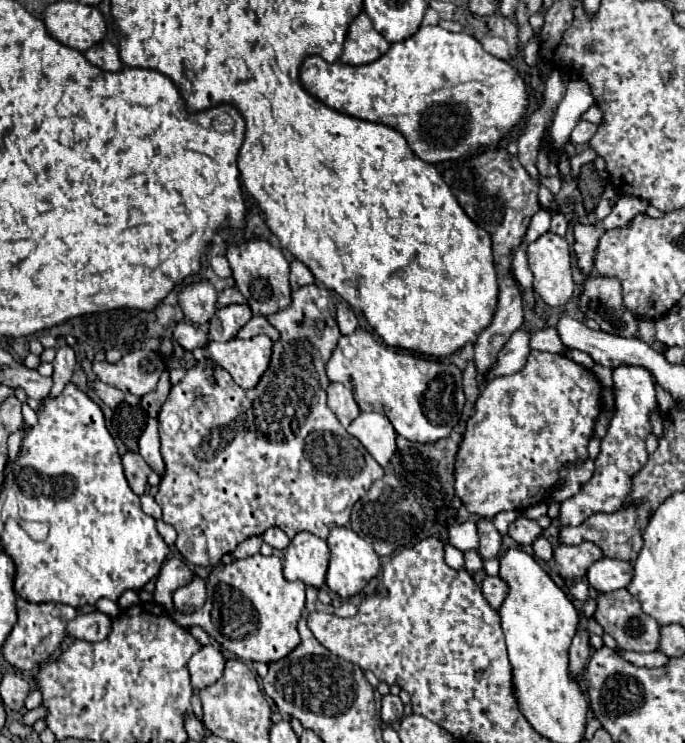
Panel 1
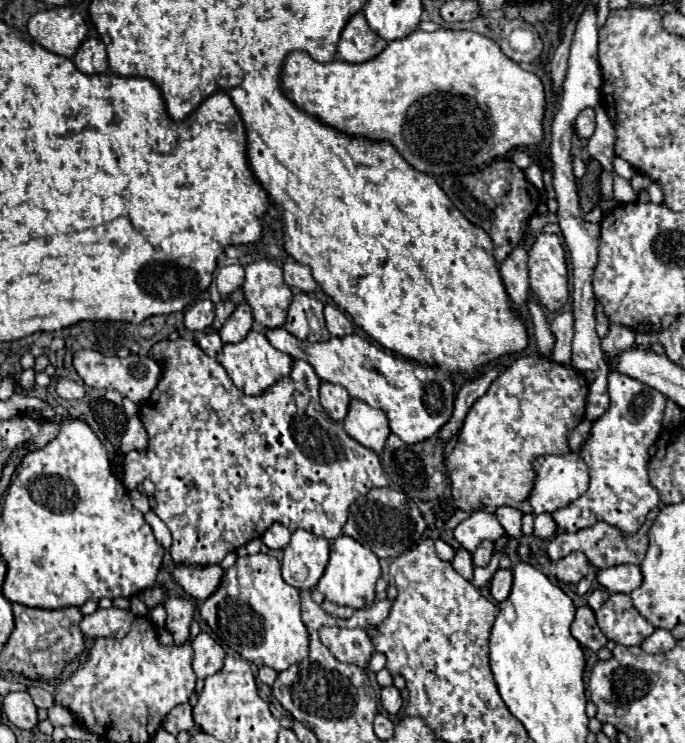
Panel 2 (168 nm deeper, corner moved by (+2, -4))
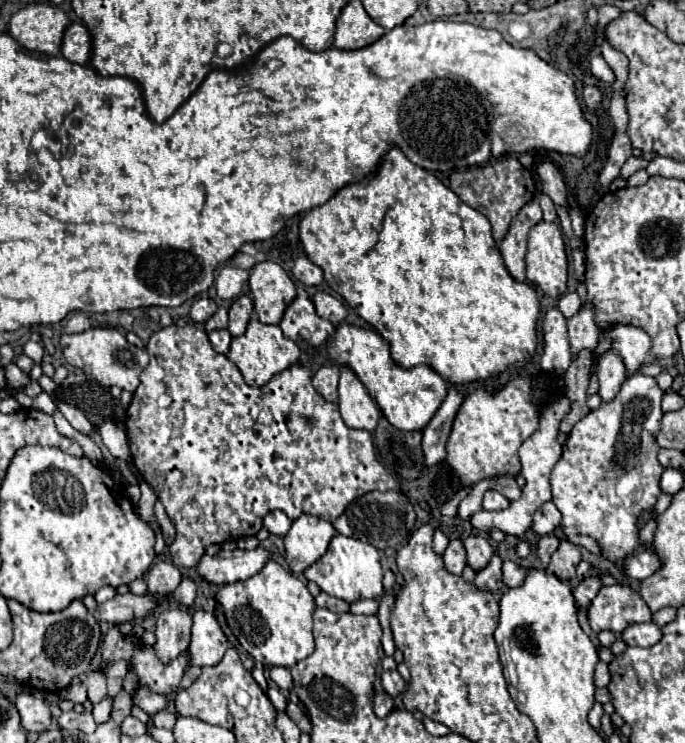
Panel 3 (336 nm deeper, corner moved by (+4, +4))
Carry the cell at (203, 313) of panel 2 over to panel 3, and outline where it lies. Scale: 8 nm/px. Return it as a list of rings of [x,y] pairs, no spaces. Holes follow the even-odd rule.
[[[200,297],[190,307],[190,319],[196,323],[204,323],[214,315],[216,309],[218,309],[218,305],[210,297]]]

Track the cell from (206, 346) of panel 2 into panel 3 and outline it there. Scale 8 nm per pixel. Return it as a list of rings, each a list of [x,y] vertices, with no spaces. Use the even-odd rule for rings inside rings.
[[[226,329],[210,331],[210,333],[208,333],[208,339],[210,339],[214,351],[218,351],[218,353],[228,353],[228,347],[230,347],[230,339],[232,339],[232,335],[230,335]]]

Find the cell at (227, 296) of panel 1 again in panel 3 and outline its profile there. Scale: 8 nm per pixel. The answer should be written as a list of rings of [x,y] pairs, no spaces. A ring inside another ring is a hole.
[[[218,307],[218,311],[206,321],[206,331],[224,329],[226,325],[228,325],[228,309],[226,307]]]

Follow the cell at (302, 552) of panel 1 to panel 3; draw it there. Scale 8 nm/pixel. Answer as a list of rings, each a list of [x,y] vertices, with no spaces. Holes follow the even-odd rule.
[[[302,515],[294,521],[284,537],[284,559],[290,565],[290,571],[302,575],[310,565],[314,565],[326,553],[334,533],[336,529],[332,523],[312,515]]]

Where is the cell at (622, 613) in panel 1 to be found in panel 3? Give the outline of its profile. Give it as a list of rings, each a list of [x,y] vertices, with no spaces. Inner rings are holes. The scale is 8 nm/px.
[[[628,585],[602,587],[588,609],[590,627],[600,633],[604,629],[622,633],[628,625],[650,623],[652,613],[642,597]]]

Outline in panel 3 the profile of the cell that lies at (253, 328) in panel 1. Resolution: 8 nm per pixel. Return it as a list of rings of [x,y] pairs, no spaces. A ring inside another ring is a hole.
[[[342,323],[336,329],[334,337],[328,339],[326,353],[328,359],[334,361],[338,367],[348,367],[356,373],[356,377],[368,389],[370,397],[382,409],[384,417],[400,431],[424,429],[446,397],[448,383],[432,367],[428,365],[416,365],[410,369],[400,367],[390,355],[390,345],[374,329]]]

